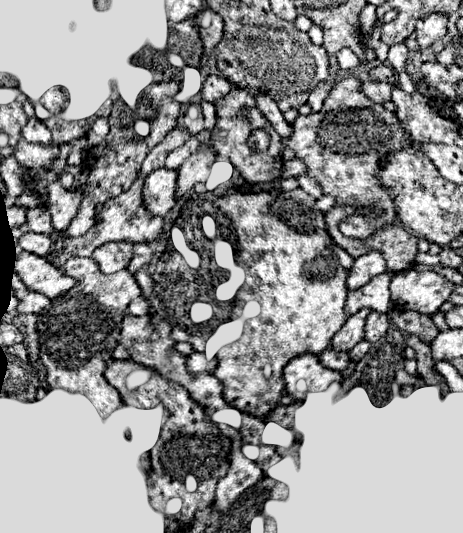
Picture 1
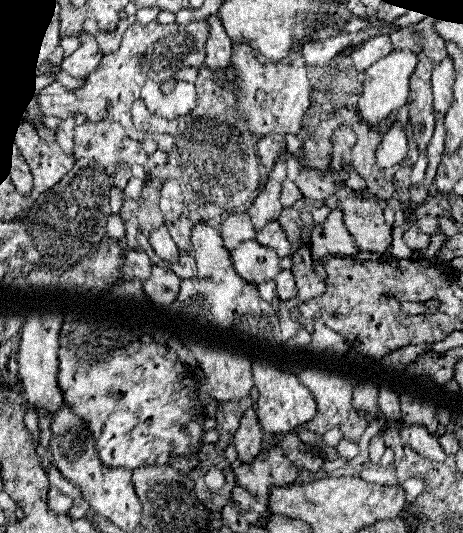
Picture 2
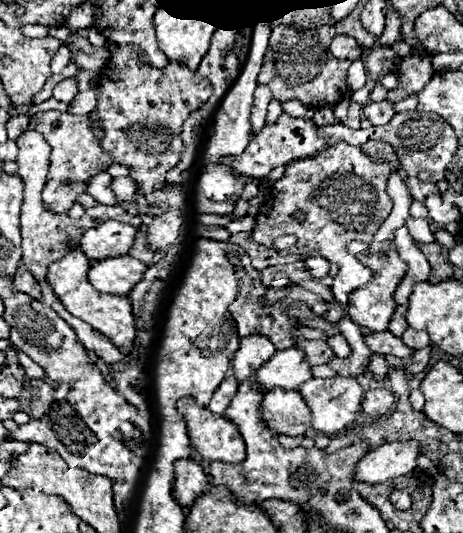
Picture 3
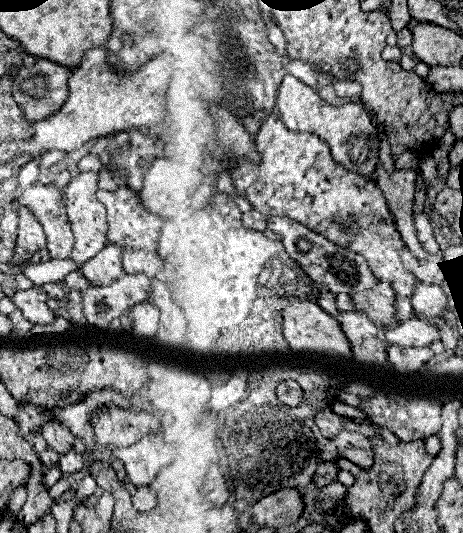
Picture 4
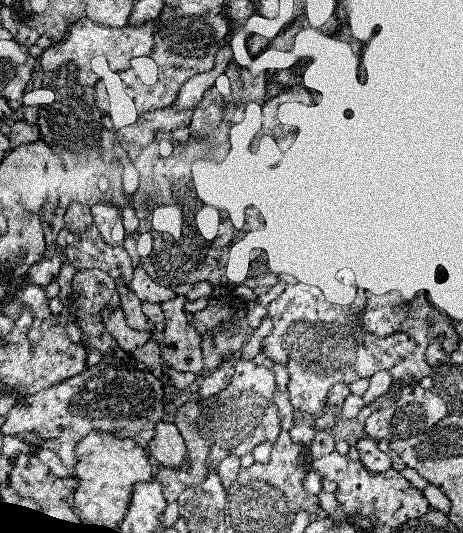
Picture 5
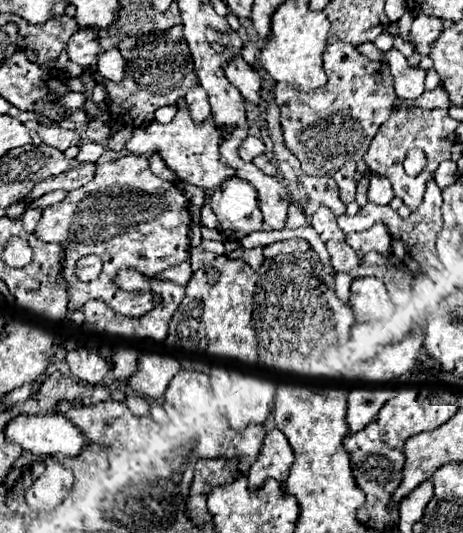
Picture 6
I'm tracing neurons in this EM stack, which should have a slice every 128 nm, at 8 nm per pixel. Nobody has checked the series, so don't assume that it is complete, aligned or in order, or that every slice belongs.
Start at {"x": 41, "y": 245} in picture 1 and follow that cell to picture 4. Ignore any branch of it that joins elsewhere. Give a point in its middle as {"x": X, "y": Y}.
{"x": 405, "y": 360}

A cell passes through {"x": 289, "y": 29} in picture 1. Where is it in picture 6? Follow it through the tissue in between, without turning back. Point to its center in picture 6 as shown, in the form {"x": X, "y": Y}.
{"x": 190, "y": 147}

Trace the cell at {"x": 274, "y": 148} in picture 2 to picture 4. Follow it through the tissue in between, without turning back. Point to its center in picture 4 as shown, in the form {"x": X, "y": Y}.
{"x": 214, "y": 489}

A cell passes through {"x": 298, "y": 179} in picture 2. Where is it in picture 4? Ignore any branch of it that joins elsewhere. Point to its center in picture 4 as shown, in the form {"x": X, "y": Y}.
{"x": 141, "y": 462}

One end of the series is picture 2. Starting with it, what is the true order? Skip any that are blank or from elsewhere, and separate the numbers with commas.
2, 4, 3, 6, 5, 1

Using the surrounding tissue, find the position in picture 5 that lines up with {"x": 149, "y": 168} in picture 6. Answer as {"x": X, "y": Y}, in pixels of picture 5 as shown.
{"x": 294, "y": 382}

